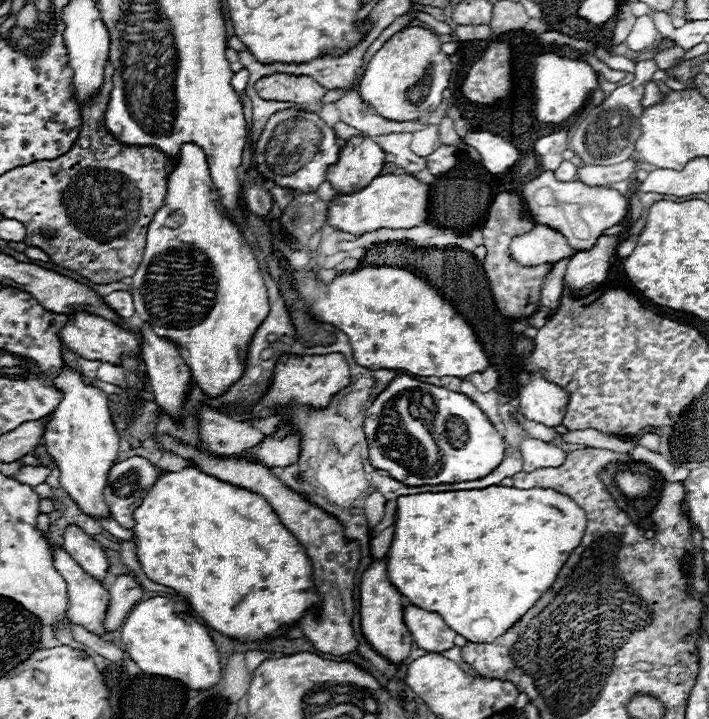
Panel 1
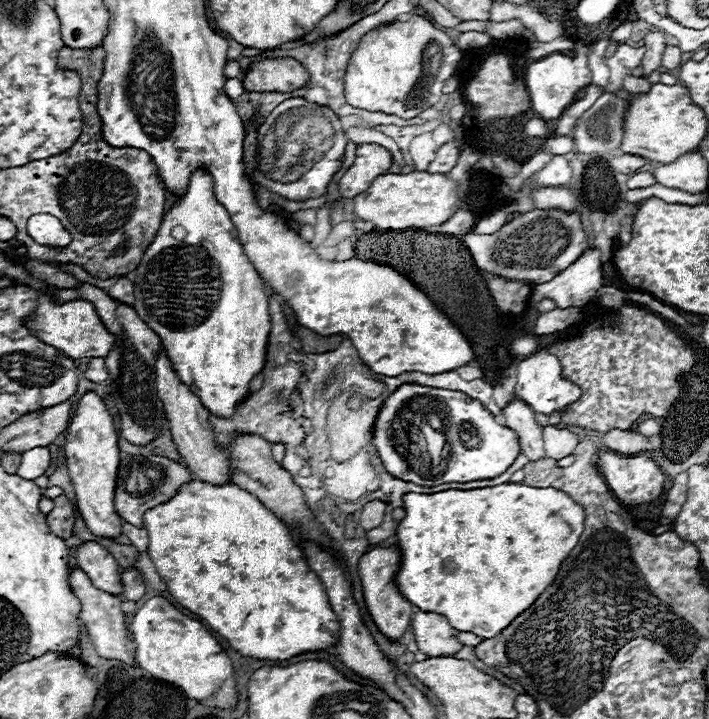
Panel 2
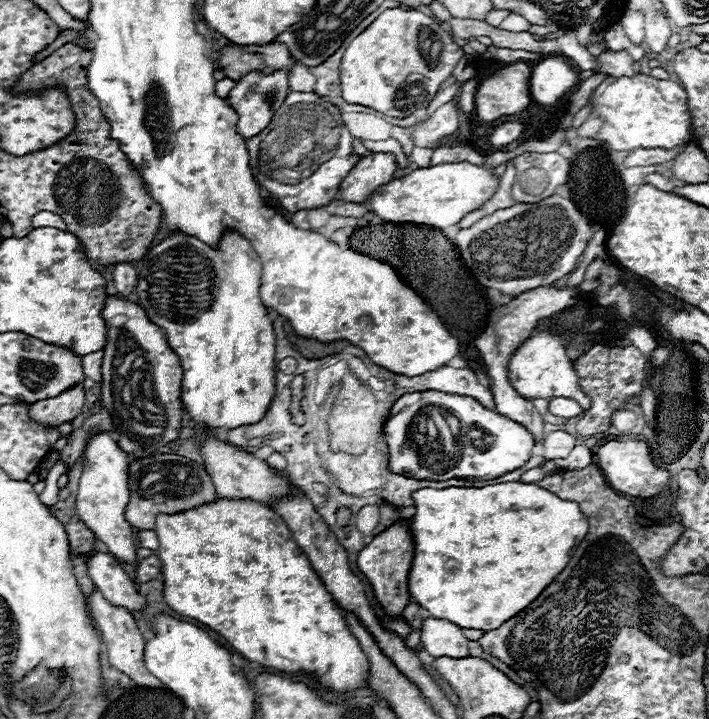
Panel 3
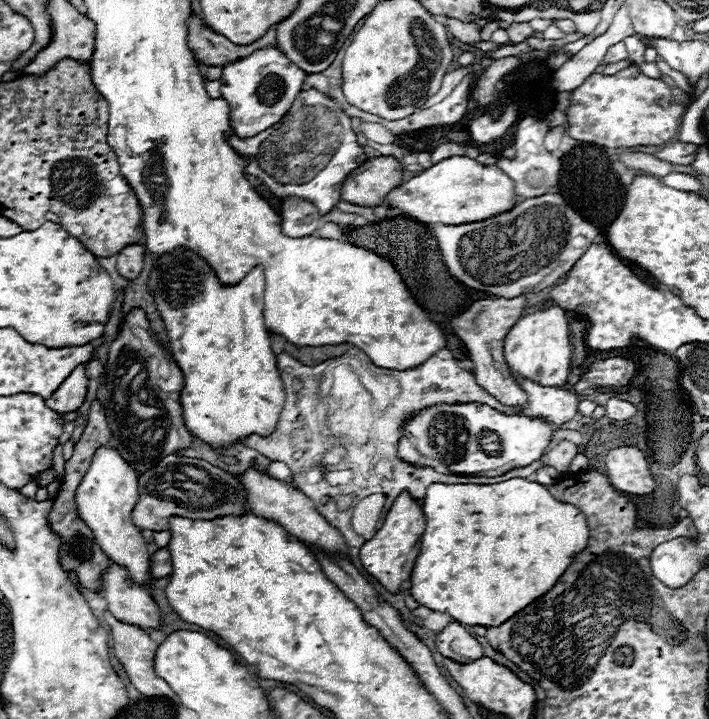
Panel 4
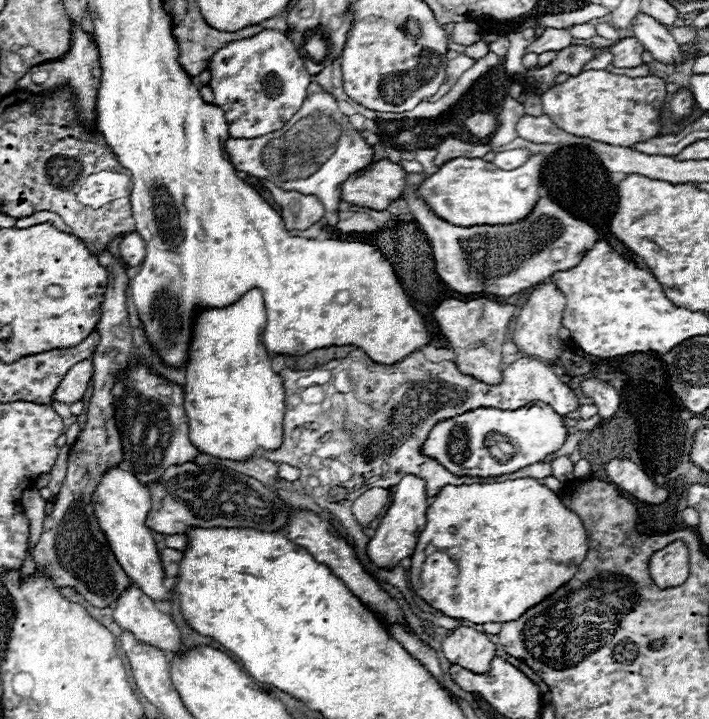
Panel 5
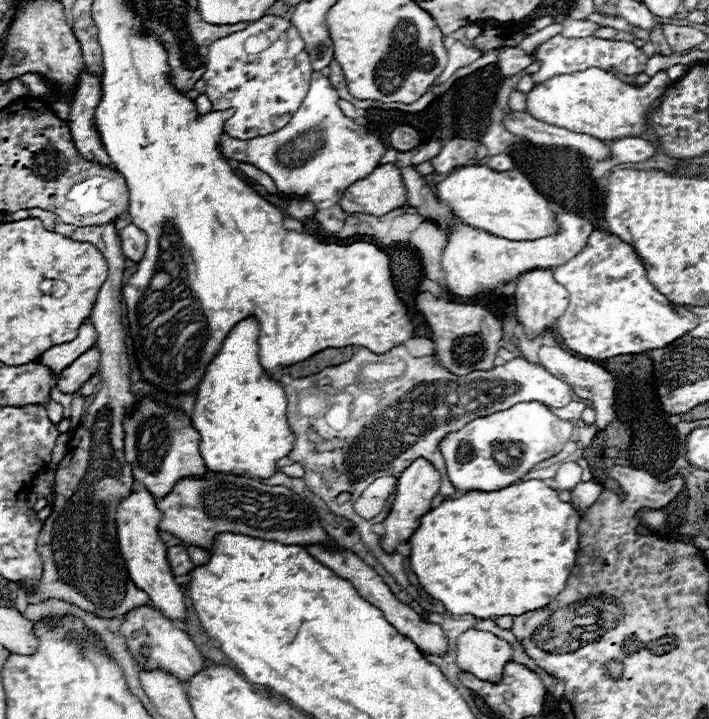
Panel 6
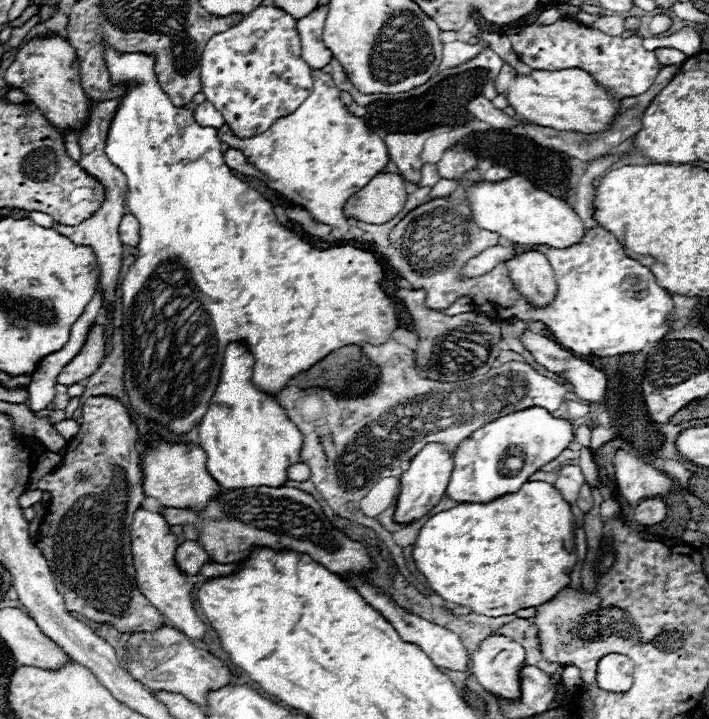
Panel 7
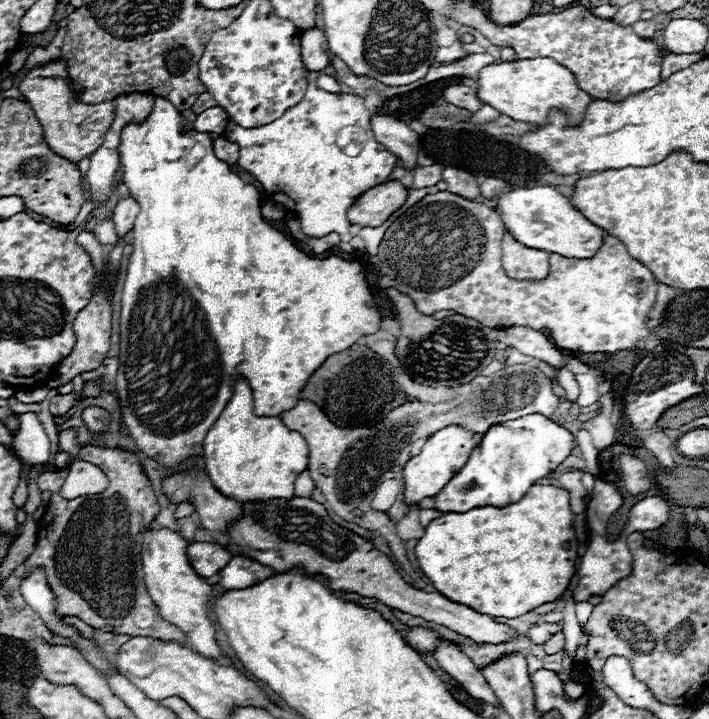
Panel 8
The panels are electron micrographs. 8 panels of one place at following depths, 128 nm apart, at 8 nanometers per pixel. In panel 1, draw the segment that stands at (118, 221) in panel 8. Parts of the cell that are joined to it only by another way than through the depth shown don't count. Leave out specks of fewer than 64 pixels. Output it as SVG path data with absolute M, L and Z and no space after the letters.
M124 290L112 292L108 296L104 296L104 304L110 306L120 318L130 318L134 316L134 304L132 304L132 296Z

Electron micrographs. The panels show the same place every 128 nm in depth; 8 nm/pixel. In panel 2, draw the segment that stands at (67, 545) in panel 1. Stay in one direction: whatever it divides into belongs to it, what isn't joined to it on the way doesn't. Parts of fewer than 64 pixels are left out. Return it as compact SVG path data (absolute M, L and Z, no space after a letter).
M84 542L76 550L78 566L88 574L92 584L104 592L118 596L122 592L120 584L120 566L116 560L96 542Z

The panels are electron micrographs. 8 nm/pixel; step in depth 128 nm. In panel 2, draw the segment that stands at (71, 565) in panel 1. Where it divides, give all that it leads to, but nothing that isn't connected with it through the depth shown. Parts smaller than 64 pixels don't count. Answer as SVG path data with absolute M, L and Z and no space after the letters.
M72 568L70 574L68 574L68 582L70 582L70 588L72 592L76 594L76 598L80 600L80 614L78 614L78 620L82 622L82 626L86 628L88 632L88 638L90 642L96 646L96 652L102 656L102 658L110 658L110 660L122 660L126 664L136 664L134 662L134 656L128 654L128 644L130 644L130 634L128 634L128 628L126 628L126 620L124 620L124 614L120 610L122 602L114 596L114 594L108 594L108 592L102 592L98 590L90 578L80 570L80 568Z

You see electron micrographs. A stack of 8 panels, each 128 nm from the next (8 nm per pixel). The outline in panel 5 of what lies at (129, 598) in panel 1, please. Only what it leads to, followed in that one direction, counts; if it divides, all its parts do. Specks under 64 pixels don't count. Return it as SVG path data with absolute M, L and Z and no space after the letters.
M164 548L164 550L160 550L160 560L162 560L162 568L164 568L166 576L178 576L178 568L180 568L180 560L182 560L180 550Z

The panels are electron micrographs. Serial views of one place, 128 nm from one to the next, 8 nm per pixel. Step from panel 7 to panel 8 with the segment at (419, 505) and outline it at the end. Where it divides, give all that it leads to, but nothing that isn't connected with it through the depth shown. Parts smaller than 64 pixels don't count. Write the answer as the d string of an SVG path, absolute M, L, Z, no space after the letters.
M448 426L440 432L436 432L434 436L430 436L426 440L426 444L422 446L422 452L418 456L414 456L410 462L406 462L404 466L404 502L408 506L418 506L424 498L430 498L434 494L438 494L448 480L466 464L472 448L476 446L476 436L460 426Z

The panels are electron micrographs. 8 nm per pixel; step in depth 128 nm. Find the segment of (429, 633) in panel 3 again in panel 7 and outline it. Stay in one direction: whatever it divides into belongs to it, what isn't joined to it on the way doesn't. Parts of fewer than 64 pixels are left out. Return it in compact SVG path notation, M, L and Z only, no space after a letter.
M488 636L484 638L478 648L472 652L472 676L476 678L476 682L488 690L488 692L496 692L498 696L508 696L510 700L516 696L520 696L520 668L524 666L524 648L506 638L506 636Z

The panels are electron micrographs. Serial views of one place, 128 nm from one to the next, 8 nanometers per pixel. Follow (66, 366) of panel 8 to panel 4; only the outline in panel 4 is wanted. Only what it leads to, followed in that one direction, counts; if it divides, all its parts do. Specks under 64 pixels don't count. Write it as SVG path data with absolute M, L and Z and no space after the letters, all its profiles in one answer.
M80 366L74 368L72 376L68 376L68 380L64 380L64 384L44 402L54 412L68 414L68 412L76 412L84 404L86 392L88 392L88 376L86 376L86 368Z

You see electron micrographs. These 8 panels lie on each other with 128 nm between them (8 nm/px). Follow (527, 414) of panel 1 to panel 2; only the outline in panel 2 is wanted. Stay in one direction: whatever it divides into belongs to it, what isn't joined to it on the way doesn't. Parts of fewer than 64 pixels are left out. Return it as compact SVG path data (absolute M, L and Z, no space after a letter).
M540 350L536 354L532 354L530 358L522 360L518 364L518 370L516 370L516 396L530 404L530 408L536 412L536 414L544 414L544 416L550 416L552 412L560 412L564 410L568 404L574 404L580 396L582 396L582 390L572 384L570 380L564 380L562 378L562 366L556 358L546 358L548 352Z

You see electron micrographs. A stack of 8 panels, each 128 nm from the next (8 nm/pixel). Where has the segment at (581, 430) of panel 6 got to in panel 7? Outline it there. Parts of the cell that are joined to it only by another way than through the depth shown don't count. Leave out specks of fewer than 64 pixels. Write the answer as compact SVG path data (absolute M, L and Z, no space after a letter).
M582 448L580 450L580 468L584 472L584 478L590 486L598 486L598 468L594 464L592 458L592 450L590 448Z

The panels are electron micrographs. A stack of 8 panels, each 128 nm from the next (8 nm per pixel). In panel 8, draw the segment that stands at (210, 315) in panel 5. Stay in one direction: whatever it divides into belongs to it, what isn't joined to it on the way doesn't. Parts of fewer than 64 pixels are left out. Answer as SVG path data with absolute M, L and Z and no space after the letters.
M236 378L232 398L228 400L226 408L218 416L218 420L212 424L208 430L204 442L202 442L202 452L204 452L204 466L208 472L208 478L212 484L224 494L232 496L238 502L244 500L268 500L268 498L292 498L294 496L294 480L296 476L308 468L308 446L306 440L284 426L284 422L276 416L256 416L254 414L254 400L252 400L252 390L244 378Z

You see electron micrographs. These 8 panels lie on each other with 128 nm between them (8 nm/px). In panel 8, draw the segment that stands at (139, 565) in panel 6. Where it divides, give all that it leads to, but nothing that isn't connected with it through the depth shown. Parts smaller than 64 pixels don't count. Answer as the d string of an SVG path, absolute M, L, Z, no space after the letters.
M148 528L142 534L144 584L160 616L186 634L188 646L192 650L196 650L198 654L206 658L220 658L222 652L216 644L216 630L208 618L208 602L212 598L212 588L190 566L188 556L186 556L186 546L188 542L174 530Z

